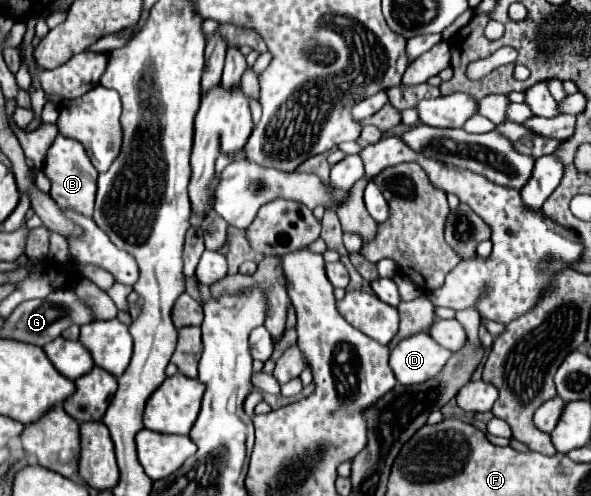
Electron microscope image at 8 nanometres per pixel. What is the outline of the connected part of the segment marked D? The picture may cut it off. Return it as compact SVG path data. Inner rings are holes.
M412 335L410 339L402 339L390 353L390 369L398 383L416 385L438 375L450 355L430 335Z

